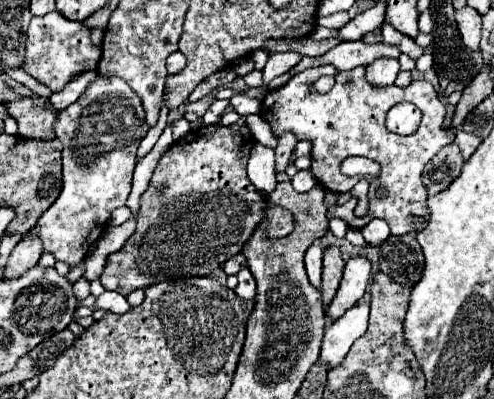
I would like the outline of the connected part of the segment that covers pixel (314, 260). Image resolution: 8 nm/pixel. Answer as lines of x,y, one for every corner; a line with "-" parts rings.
314,243
314,245
310,245
310,247
308,247
306,257
304,257
308,279
310,279
310,283
312,283
316,289
320,289
320,275
322,275
322,251
324,251
324,247
320,247
318,243

